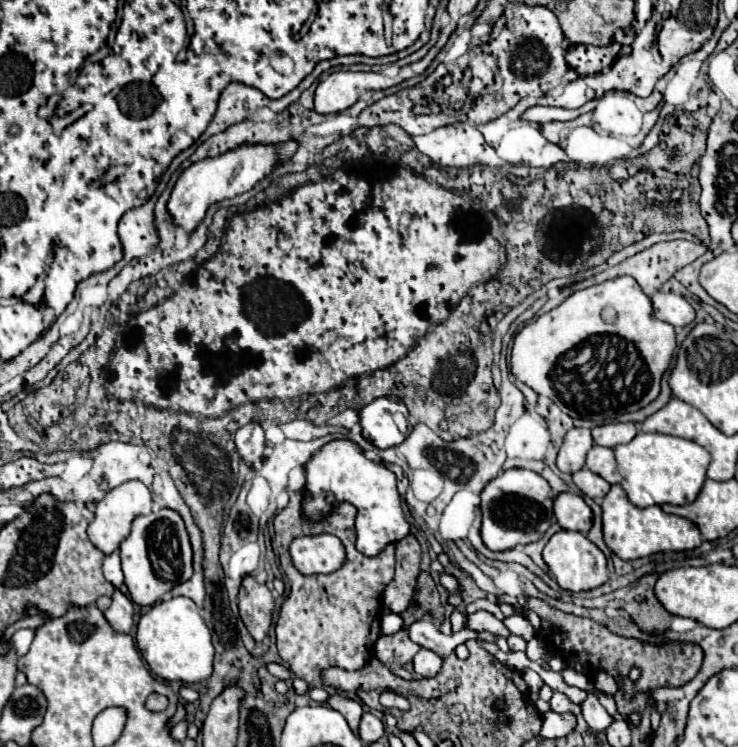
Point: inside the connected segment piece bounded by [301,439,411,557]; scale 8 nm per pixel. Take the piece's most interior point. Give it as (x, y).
(340, 466)

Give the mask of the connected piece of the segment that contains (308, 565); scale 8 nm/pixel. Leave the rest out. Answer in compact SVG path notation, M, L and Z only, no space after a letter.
M335 535L297 537L289 545L293 565L303 575L329 575L345 563L345 549Z

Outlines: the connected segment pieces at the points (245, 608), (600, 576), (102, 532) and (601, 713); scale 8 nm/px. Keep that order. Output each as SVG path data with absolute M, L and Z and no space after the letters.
M245 577L239 591L239 613L257 643L261 643L269 633L273 607L275 601L267 585L257 583L253 577Z
M559 531L555 533L543 549L543 561L549 567L549 573L555 575L561 589L567 591L589 591L607 581L607 561L605 555L593 545L583 533L577 531Z
M127 481L115 489L111 489L99 503L95 509L95 519L87 529L89 541L103 551L105 555L111 555L115 549L119 549L121 541L125 541L131 533L131 523L135 517L139 515L149 515L151 513L151 493L149 489L139 483L139 481Z
M587 695L587 699L581 703L581 715L585 723L595 731L605 731L613 723L613 717L601 707L595 695Z

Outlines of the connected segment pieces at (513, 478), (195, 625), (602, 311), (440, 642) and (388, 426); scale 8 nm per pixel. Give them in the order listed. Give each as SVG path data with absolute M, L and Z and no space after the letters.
M509 469L491 479L481 491L481 539L491 551L507 551L545 535L553 517L553 491L549 483L527 469Z
M173 597L155 603L137 625L137 647L149 669L165 681L199 683L213 673L213 643L211 631L199 615L199 607L187 597Z
M617 277L567 297L559 307L527 323L513 341L511 373L537 395L549 397L563 413L575 419L611 423L623 413L647 407L661 391L661 377L675 351L673 325L653 315L651 299L641 291L633 277Z
M423 619L419 623L413 623L411 627L407 627L407 633L409 633L409 637L417 645L421 645L423 649L429 649L429 651L437 653L441 659L445 659L447 655L451 655L453 649L459 643L465 643L467 639L477 637L477 633L471 631L471 629L467 629L467 627L461 629L459 633L455 633L455 635L443 635L439 631L439 627L435 623L431 623L429 619Z
M391 397L373 399L369 405L365 405L359 411L361 435L379 449L387 449L403 443L407 433L399 431L397 423L393 421L393 413L401 413L405 417L409 415L405 403L399 399L391 399Z

